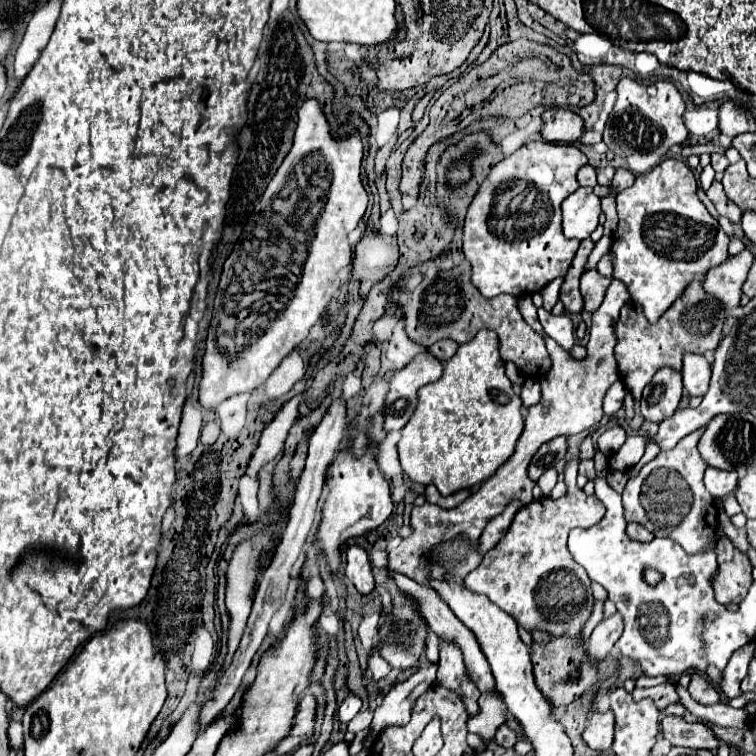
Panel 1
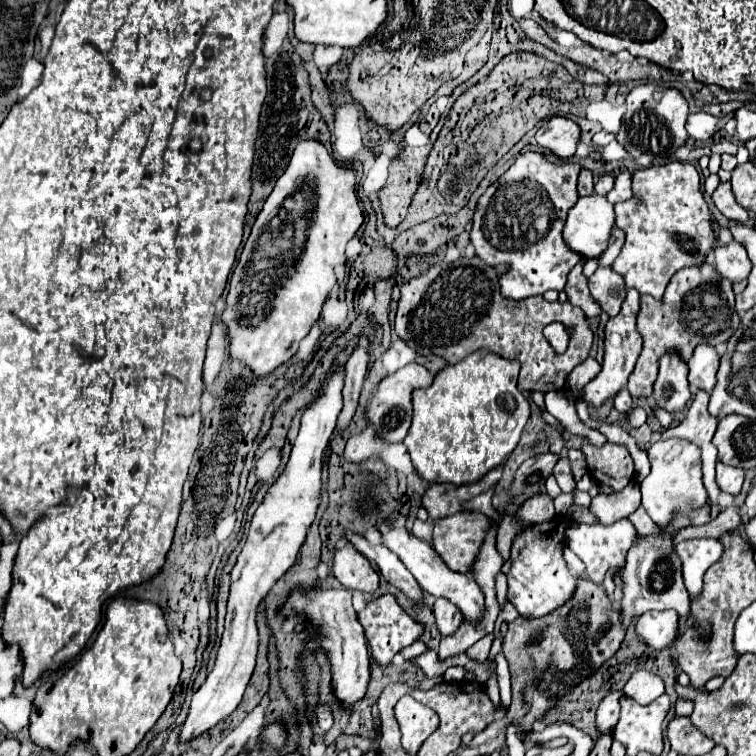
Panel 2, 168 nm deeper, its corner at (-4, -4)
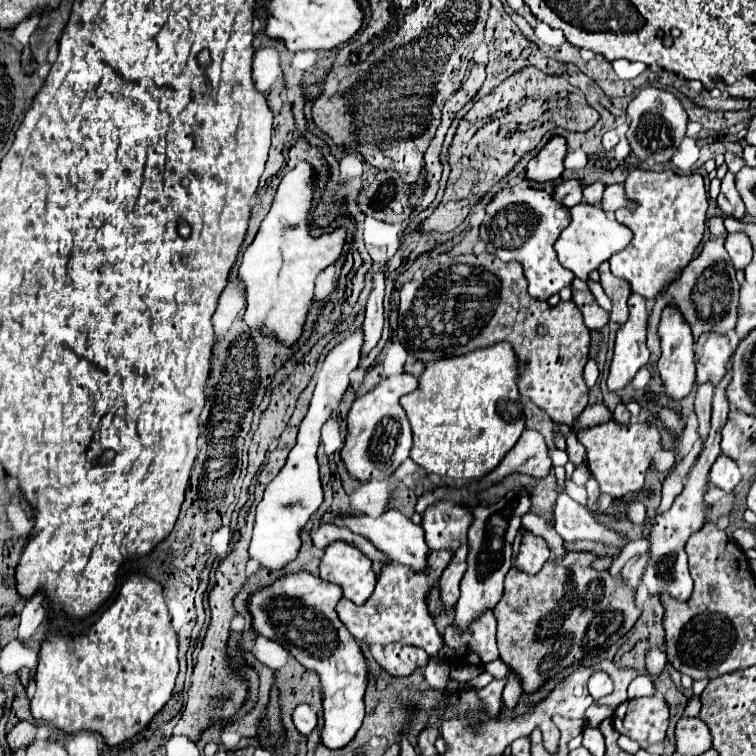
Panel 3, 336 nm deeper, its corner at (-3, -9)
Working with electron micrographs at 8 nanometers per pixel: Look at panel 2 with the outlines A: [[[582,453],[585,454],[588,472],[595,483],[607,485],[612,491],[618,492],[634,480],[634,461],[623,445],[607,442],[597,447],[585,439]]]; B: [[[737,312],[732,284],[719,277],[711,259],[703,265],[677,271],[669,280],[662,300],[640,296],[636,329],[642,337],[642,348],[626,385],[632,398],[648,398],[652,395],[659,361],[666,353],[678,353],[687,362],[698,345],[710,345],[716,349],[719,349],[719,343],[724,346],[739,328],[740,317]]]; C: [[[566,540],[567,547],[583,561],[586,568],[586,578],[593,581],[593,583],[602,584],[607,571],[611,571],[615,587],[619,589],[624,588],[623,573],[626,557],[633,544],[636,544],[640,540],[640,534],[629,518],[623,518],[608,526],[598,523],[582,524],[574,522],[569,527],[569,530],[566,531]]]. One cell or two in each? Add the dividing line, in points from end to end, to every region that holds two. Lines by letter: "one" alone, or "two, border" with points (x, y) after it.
A: one
B: one
C: one

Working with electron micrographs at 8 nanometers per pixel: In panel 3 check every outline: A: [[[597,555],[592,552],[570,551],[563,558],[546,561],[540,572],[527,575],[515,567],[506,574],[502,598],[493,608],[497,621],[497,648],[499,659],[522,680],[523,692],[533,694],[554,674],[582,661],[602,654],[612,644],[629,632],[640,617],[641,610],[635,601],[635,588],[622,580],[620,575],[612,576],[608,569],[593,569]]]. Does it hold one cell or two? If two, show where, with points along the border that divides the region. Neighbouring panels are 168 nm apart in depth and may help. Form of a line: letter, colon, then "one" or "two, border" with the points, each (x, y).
A: one

